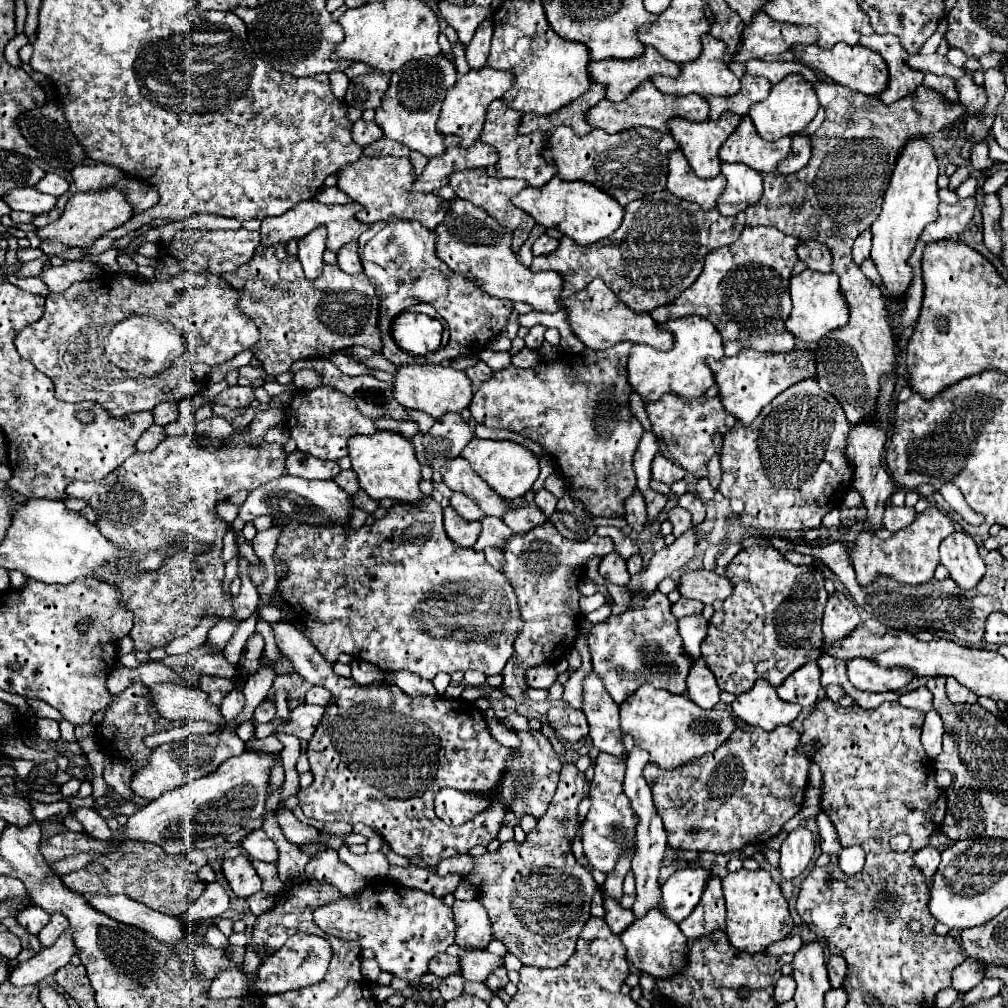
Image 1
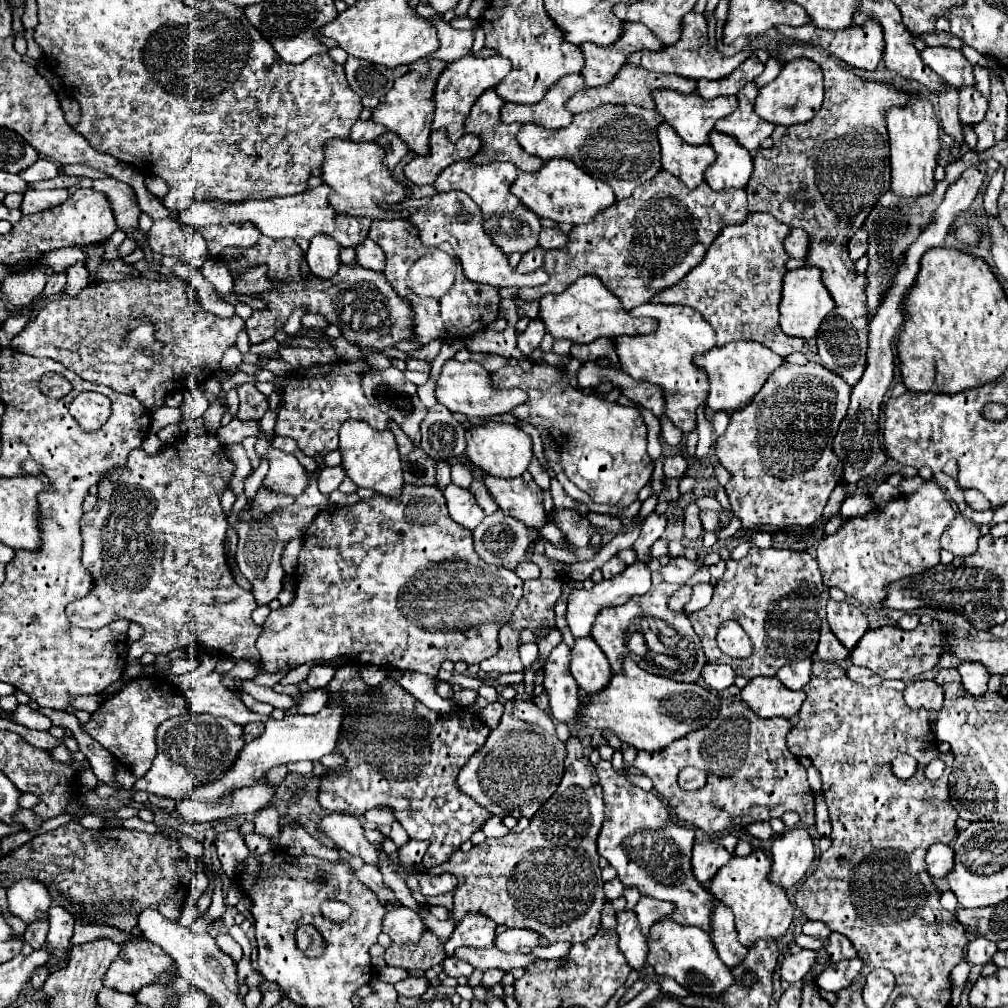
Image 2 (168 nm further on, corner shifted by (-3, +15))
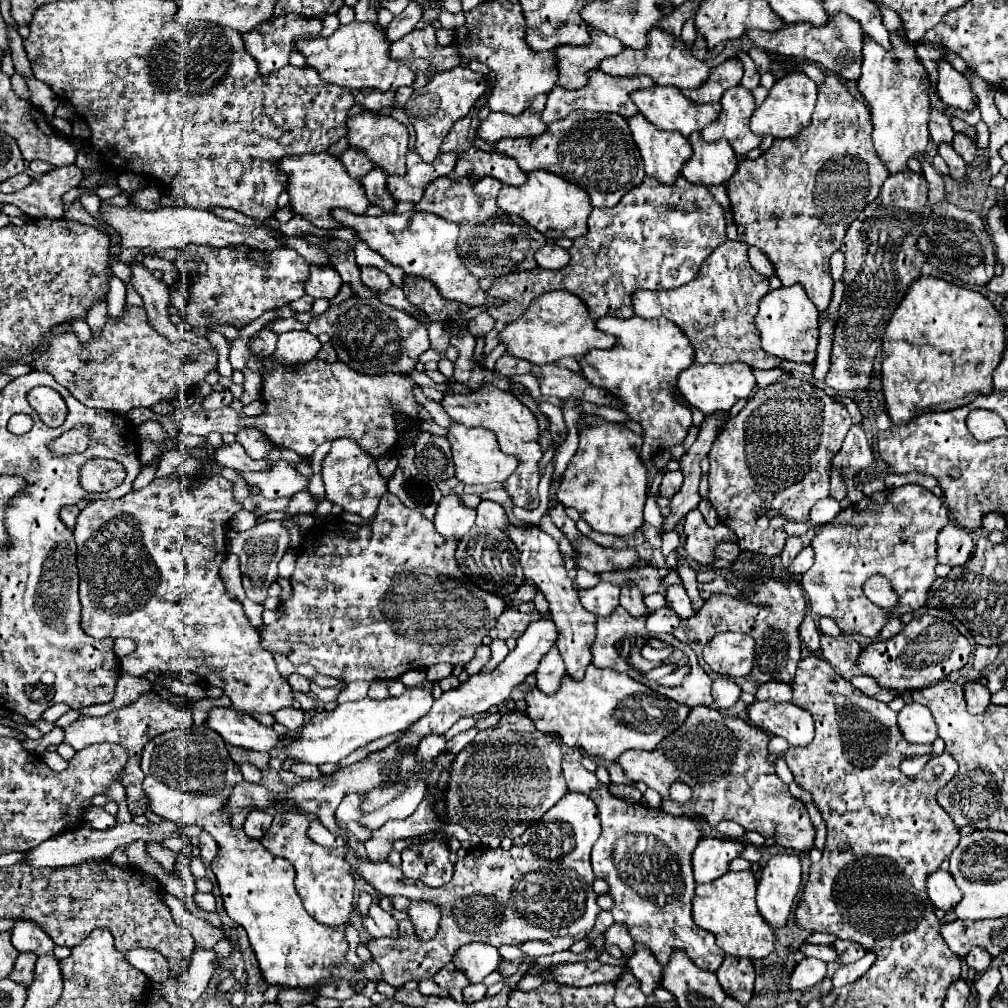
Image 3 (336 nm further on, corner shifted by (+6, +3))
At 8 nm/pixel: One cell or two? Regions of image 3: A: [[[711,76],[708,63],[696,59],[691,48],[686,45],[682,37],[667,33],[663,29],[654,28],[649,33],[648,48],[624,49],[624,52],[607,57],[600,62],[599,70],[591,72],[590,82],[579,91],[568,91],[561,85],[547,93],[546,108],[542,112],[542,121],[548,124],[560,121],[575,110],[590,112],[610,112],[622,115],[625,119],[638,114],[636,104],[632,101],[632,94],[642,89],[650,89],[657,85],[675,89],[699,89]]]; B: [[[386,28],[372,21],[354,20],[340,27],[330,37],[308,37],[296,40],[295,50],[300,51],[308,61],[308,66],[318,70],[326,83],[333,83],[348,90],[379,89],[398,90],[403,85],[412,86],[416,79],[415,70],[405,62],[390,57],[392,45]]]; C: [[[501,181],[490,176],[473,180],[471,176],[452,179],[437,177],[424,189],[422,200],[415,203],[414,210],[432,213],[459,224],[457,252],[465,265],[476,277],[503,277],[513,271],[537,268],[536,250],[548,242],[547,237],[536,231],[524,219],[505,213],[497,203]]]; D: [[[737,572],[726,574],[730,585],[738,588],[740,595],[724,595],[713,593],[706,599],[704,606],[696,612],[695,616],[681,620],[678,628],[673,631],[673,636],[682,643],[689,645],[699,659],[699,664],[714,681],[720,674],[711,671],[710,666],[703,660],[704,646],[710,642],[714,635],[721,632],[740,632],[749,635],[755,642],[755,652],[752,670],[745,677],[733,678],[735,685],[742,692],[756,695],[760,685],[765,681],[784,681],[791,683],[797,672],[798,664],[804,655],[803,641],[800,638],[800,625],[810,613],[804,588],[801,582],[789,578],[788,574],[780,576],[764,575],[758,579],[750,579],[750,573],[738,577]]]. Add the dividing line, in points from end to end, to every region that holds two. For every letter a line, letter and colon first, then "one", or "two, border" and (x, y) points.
A: two, border (599, 70), (616, 76), (647, 74), (656, 83)
B: one
C: one
D: one

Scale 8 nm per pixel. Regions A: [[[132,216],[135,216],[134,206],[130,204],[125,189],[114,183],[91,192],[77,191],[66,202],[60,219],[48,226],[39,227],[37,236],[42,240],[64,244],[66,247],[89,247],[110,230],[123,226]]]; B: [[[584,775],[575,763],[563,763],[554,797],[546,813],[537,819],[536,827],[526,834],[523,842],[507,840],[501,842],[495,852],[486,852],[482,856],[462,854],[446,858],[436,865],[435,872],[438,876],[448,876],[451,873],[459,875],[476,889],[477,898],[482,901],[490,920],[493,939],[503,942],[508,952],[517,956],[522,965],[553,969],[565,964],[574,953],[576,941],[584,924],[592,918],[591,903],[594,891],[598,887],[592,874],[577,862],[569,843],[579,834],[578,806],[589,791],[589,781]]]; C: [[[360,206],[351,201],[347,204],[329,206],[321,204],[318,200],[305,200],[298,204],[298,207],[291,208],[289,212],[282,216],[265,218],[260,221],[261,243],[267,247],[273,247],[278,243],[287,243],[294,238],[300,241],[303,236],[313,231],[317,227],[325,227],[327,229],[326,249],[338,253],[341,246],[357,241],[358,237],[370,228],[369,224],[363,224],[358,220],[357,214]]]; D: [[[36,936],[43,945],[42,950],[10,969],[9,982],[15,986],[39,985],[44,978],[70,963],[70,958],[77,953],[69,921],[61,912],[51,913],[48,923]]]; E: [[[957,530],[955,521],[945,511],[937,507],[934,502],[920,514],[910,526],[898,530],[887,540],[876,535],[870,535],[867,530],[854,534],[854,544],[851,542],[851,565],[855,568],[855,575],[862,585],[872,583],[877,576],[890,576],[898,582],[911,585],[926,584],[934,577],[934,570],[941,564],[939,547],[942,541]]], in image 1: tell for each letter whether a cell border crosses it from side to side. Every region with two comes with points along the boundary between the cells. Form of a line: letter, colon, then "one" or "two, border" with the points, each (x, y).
A: one
B: one
C: one
D: two, border (68, 929), (51, 945), (43, 947)
E: one

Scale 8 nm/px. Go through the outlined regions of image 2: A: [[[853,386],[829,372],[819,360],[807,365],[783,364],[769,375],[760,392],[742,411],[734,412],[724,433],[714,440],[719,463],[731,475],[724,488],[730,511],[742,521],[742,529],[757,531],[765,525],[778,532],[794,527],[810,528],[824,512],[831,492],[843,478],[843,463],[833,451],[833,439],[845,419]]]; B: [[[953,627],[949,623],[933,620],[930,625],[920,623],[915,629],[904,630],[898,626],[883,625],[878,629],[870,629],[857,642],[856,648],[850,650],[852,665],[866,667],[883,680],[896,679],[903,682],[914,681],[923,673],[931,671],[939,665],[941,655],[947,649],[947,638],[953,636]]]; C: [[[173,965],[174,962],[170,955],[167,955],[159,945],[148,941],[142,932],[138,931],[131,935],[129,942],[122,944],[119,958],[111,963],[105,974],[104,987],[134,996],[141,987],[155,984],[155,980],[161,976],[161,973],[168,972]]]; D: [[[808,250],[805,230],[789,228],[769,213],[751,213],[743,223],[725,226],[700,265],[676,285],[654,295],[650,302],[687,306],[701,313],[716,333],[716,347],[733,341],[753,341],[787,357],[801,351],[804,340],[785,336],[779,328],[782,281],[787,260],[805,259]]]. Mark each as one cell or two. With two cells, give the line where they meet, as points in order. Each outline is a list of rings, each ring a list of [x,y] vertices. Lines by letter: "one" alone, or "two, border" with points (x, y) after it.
A: one
B: one
C: one
D: two, border (791, 228), (782, 241), (784, 251), (789, 257)

